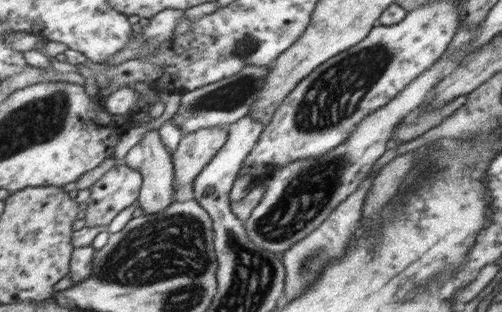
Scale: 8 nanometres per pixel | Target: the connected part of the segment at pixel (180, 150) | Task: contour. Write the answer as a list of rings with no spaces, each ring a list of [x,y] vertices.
[[[215,125],[186,133],[179,139],[176,149],[171,153],[174,191],[193,183],[226,138],[224,127]]]

